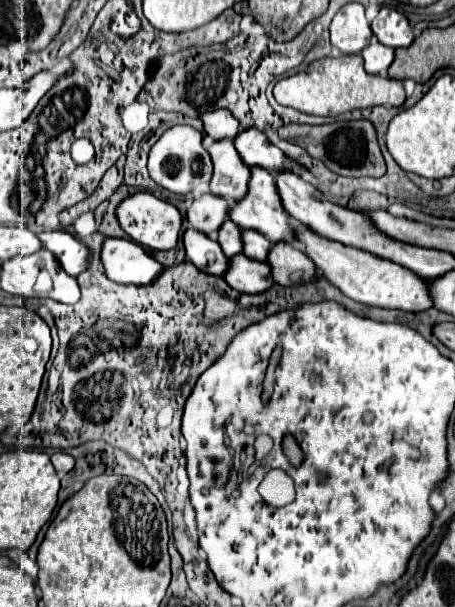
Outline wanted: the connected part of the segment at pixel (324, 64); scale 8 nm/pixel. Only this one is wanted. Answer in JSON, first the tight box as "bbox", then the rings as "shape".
{"bbox":[273,54,405,116],"shape":[[[359,54],[315,60],[307,68],[299,70],[297,74],[279,80],[273,88],[273,94],[281,106],[289,106],[299,112],[315,114],[315,116],[339,116],[343,112],[357,110],[357,108],[403,106],[405,102],[403,82],[367,74],[363,70],[363,58]]]}

